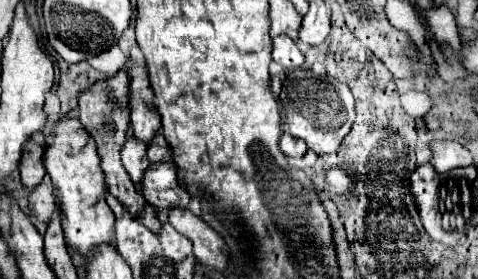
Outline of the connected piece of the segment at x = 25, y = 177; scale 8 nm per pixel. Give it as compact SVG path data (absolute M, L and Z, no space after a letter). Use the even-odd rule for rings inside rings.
M32 138L26 142L26 148L22 148L22 160L20 160L20 180L26 188L34 188L42 182L46 168L42 164L44 148L36 144Z

